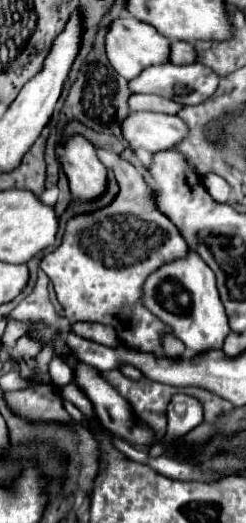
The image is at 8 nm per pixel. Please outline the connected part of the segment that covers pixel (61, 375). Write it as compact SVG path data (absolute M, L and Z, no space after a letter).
M54 356L50 362L50 378L56 386L66 386L72 382L72 370L62 362L62 358Z

